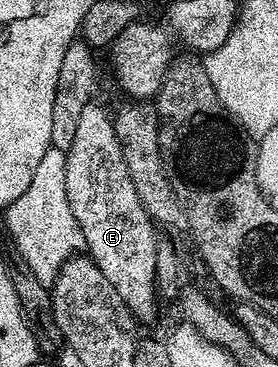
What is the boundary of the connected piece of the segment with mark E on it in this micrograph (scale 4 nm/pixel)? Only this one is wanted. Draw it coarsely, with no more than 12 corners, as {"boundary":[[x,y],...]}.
{"boundary":[[90,103],[66,154],[87,255],[155,318],[158,228],[113,117]]}

